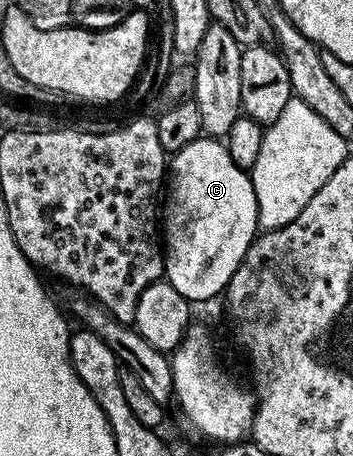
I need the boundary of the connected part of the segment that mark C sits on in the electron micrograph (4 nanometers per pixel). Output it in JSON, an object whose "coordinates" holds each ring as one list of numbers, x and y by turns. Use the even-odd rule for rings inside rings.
{"coordinates":[[202,135,172,154,171,185,172,181,173,190,167,193,169,206,163,209,164,280,190,303,220,298,259,233,253,178,237,166,220,140]]}

